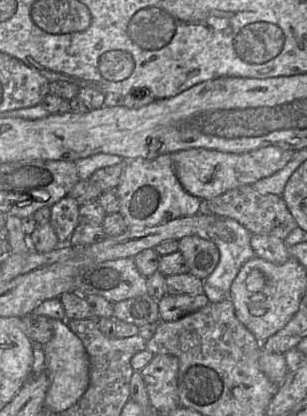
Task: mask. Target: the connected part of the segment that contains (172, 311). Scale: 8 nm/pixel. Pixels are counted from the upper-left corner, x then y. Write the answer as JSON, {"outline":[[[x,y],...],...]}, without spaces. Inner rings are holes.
{"outline":[[[164,295],[158,300],[160,321],[176,321],[194,313],[209,303],[208,297],[200,295]]]}

